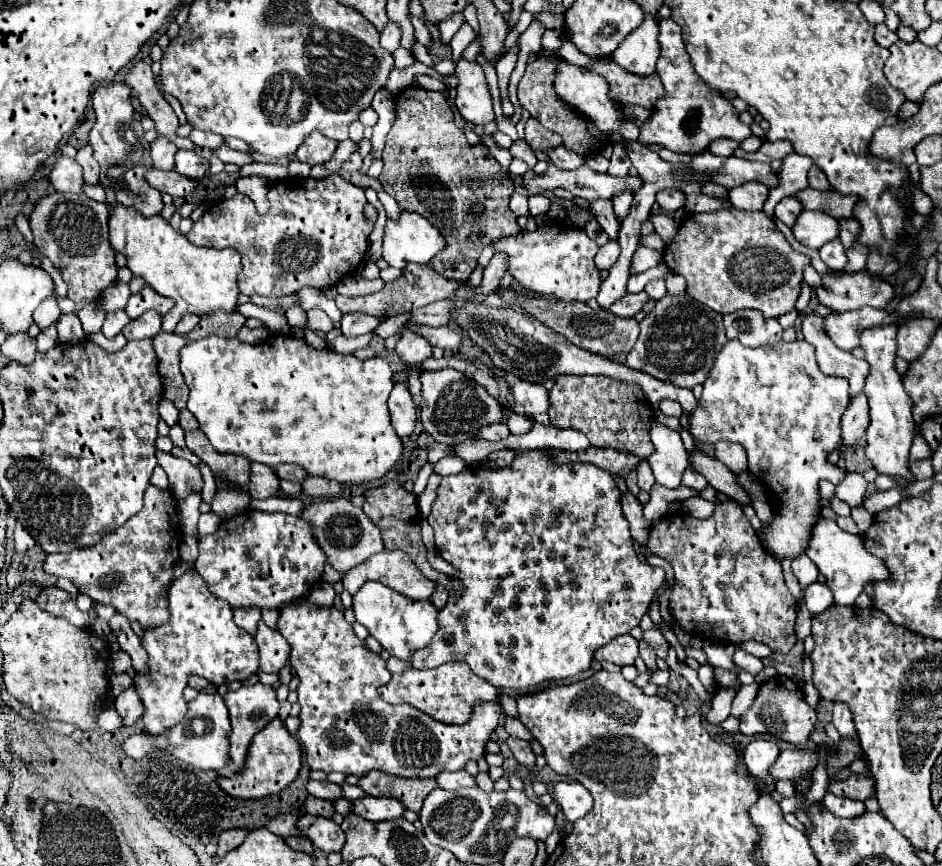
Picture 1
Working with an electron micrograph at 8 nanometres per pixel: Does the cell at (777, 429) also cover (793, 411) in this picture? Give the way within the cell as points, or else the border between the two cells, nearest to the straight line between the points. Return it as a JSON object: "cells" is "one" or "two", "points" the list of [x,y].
{"cells":"one","points":[[787,424]]}

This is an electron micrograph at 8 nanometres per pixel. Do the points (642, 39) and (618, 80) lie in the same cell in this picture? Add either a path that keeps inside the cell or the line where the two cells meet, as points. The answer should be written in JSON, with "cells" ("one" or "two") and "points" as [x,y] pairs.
{"cells":"two","points":[[610,57],[616,65],[620,66],[620,69],[636,74],[636,77],[650,77],[651,74],[656,73]]}

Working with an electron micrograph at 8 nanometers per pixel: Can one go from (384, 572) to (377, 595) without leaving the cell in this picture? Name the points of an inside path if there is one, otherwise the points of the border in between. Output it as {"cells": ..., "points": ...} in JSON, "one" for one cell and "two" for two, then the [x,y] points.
{"cells":"two","points":[[359,591],[359,588],[362,588],[365,582],[375,581],[381,582],[383,586],[387,586],[387,588],[395,590],[396,593],[399,593]]}

